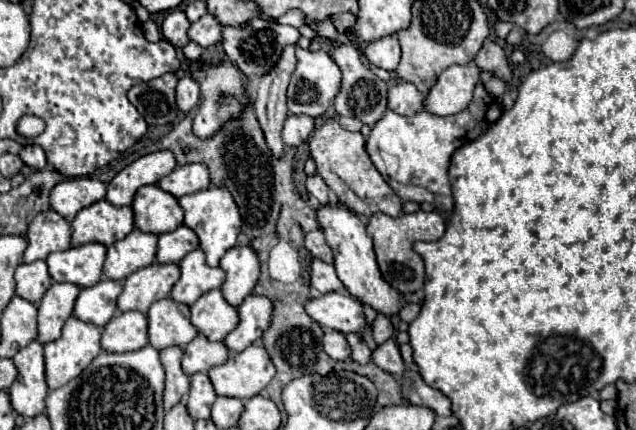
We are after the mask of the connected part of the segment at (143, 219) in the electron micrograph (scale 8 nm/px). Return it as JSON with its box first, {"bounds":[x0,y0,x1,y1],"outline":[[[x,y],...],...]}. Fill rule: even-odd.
{"bounds":[132,185,184,233],"outline":[[[144,185],[136,191],[132,201],[134,225],[144,233],[170,233],[184,221],[184,211],[178,199],[158,189],[158,185]]]}

